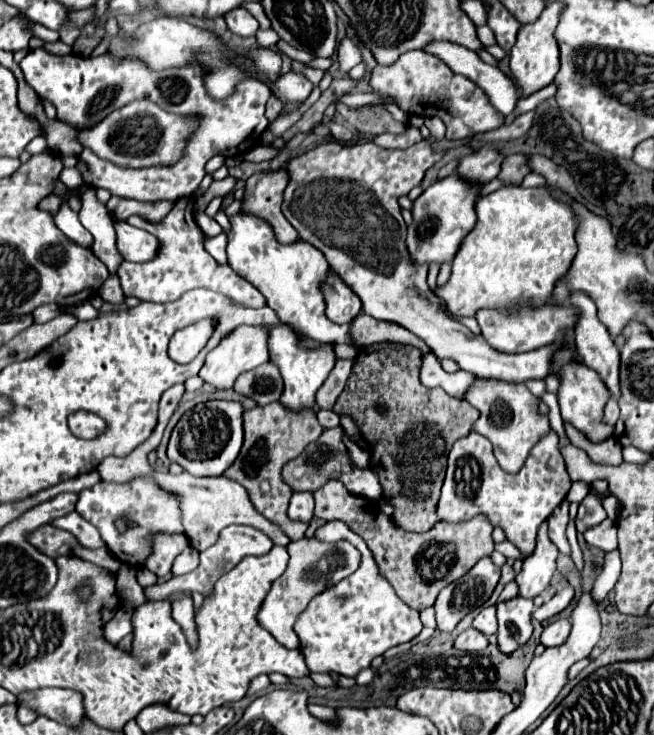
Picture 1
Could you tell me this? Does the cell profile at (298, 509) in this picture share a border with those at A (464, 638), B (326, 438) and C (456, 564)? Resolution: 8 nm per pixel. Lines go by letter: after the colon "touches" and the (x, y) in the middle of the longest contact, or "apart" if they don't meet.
A: apart
B: touches (304, 490)
C: touches (314, 504)

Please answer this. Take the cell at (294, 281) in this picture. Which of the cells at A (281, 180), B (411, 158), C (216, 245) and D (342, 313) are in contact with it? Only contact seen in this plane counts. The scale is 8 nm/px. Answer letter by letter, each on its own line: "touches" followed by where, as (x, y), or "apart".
A: touches (271, 227)
B: touches (319, 250)
C: touches (226, 248)
D: touches (325, 304)

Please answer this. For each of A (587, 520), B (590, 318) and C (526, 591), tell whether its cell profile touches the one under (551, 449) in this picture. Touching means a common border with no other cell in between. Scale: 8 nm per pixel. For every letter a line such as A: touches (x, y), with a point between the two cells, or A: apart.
A: apart
B: apart
C: touches (536, 536)

